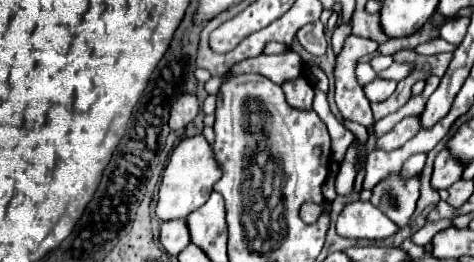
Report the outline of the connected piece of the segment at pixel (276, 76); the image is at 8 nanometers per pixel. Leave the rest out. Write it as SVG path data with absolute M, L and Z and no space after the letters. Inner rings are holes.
M294 51L282 55L258 55L254 59L246 59L238 67L234 67L234 73L260 73L278 85L282 85L282 81L286 83L290 79L298 79L300 75L306 77L304 59Z

